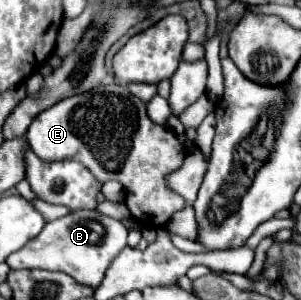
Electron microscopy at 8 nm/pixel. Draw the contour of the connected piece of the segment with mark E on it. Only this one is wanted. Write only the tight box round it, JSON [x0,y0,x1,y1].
[25,84,187,228]

